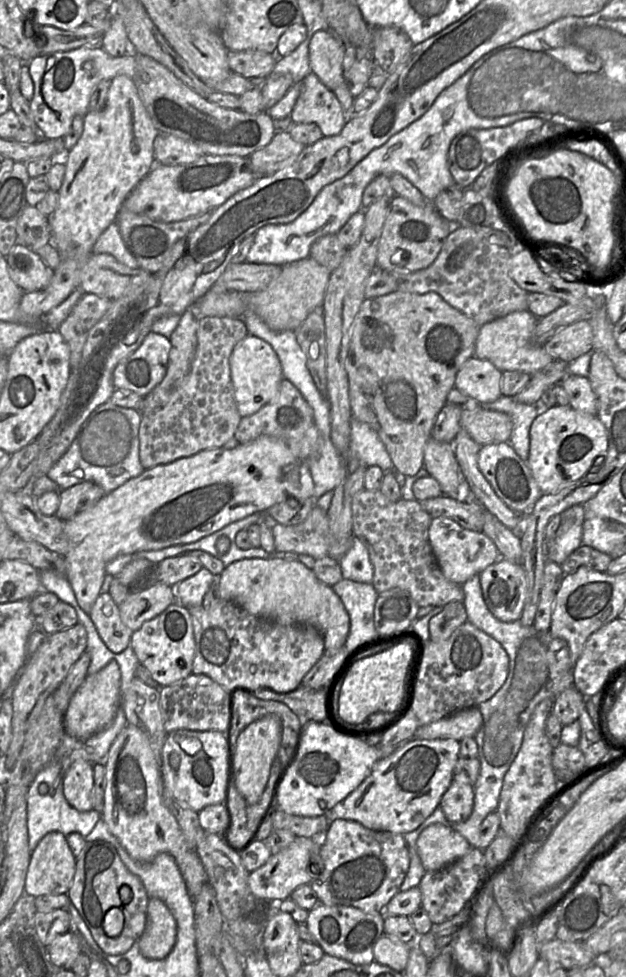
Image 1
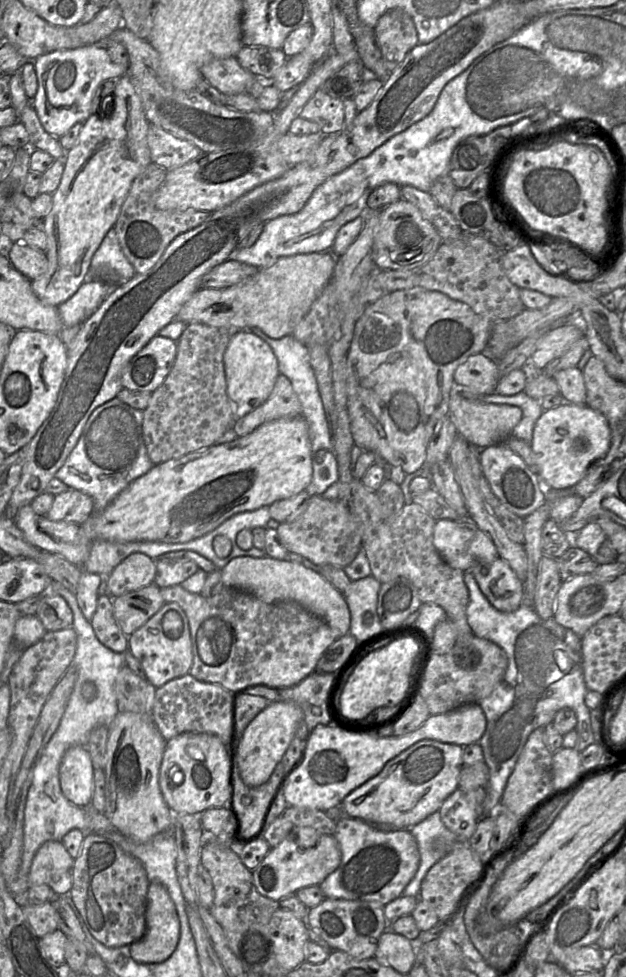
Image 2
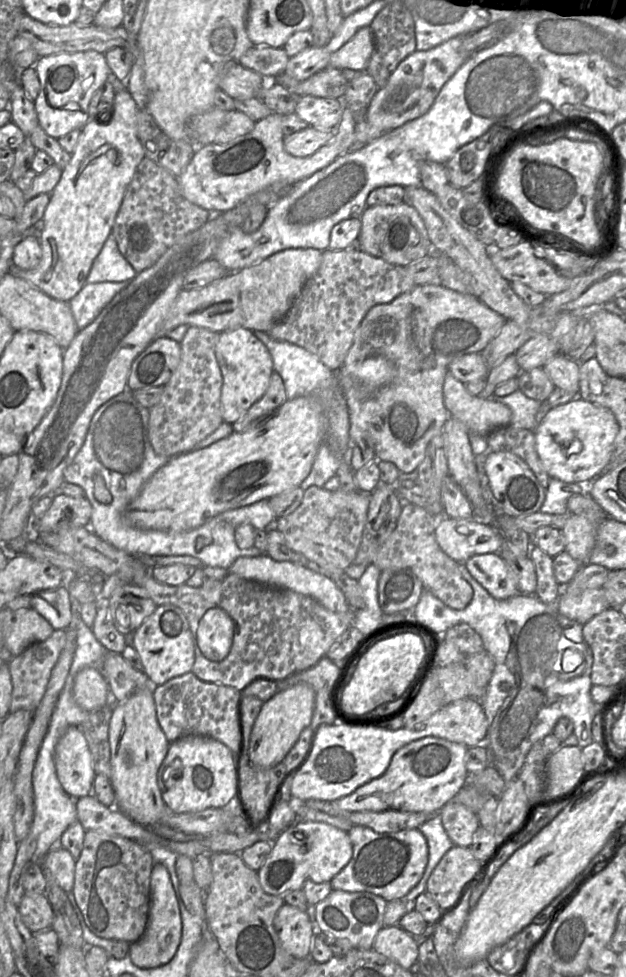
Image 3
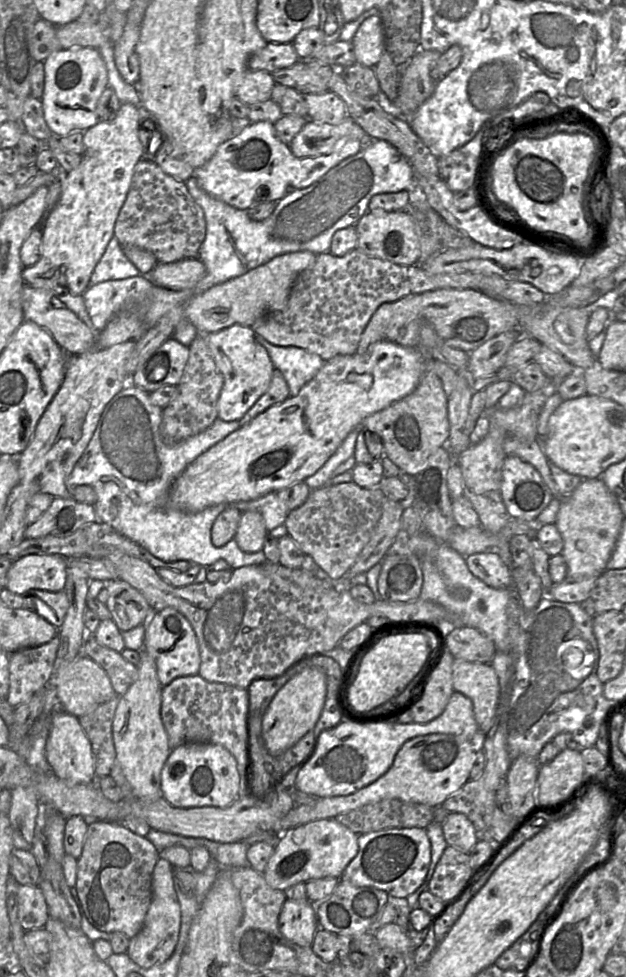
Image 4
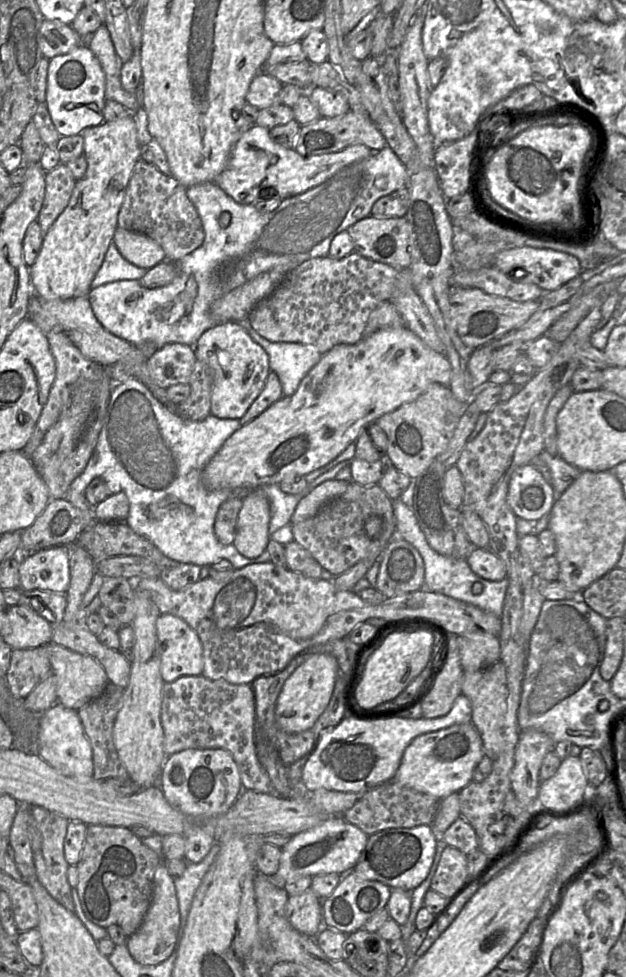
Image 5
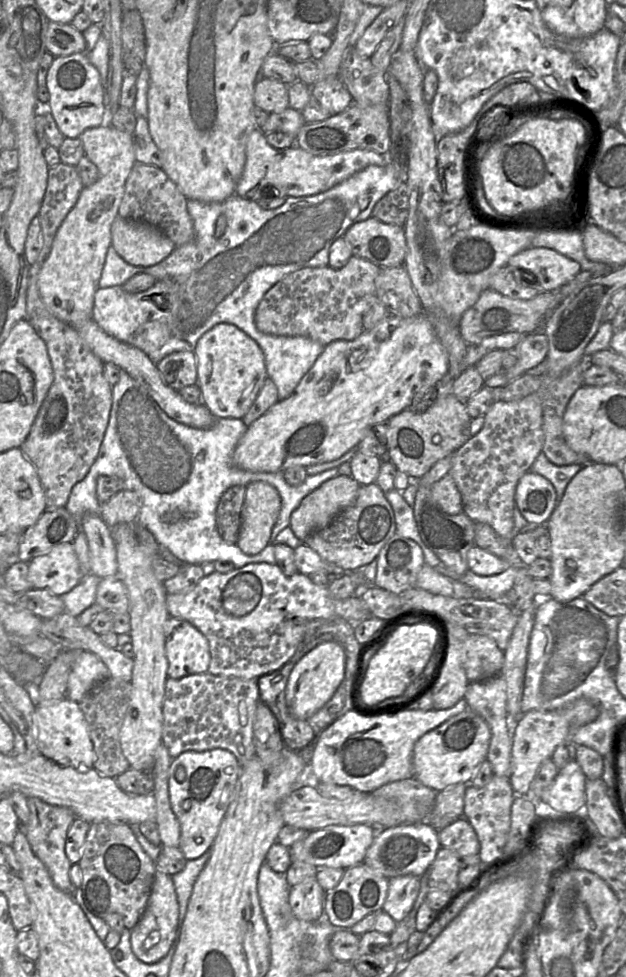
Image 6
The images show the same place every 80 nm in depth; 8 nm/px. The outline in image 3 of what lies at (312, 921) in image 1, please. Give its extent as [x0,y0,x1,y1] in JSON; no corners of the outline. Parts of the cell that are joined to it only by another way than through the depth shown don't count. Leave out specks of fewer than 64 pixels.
[311,890,388,950]

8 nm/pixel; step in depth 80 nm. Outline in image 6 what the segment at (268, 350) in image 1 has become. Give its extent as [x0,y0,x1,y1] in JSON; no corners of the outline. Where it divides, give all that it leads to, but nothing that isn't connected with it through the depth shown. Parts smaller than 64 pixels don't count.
[194,323,267,418]

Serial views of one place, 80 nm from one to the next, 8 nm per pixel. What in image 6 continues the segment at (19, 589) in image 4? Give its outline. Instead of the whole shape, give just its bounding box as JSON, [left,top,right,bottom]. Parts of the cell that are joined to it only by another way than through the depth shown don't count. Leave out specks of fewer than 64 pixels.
[27,543,84,596]

